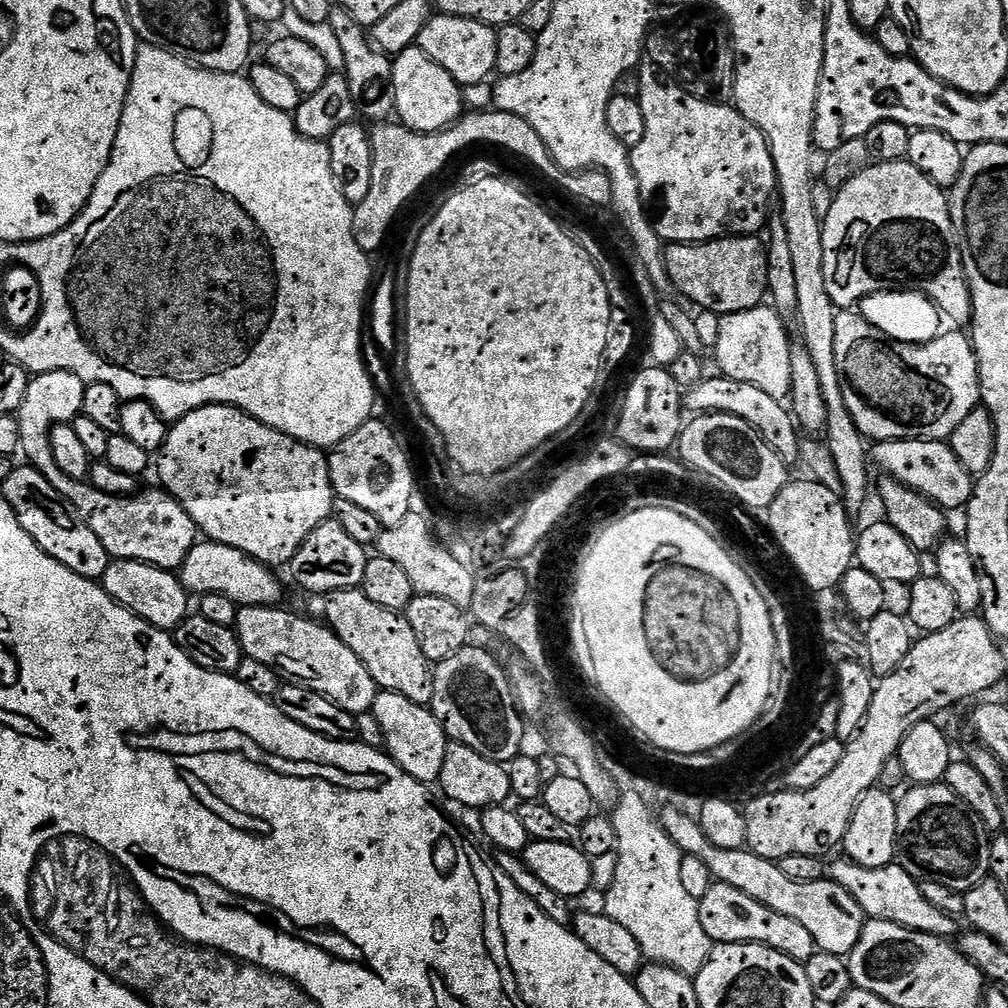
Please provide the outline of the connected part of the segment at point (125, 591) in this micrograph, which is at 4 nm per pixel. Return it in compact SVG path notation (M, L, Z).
M112 560L104 575L102 587L106 594L110 594L110 598L117 600L122 606L126 606L126 610L141 616L155 628L175 630L190 615L190 594L179 575L166 568L155 568L137 560Z

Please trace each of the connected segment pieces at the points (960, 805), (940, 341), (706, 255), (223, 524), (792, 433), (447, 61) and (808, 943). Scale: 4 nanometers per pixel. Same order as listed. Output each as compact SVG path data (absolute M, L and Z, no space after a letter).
M942 782L909 787L899 797L896 817L898 863L917 882L938 882L950 886L950 890L965 893L988 877L990 833L978 814L974 814L974 810L970 810L970 806Z
M844 310L837 315L834 322L834 362L838 362L838 374L842 382L842 394L846 398L846 406L858 426L858 430L865 438L872 442L881 440L942 440L947 441L952 435L952 431L980 404L980 379L978 378L978 366L976 365L976 352L972 348L972 341L963 331L945 331L932 341L924 344L904 344L902 341L889 340L884 336L882 330L878 330L871 325L864 316L856 310Z
M759 235L724 236L720 240L708 240L705 244L681 242L667 245L664 248L664 265L675 291L689 299L697 309L729 316L732 312L758 308L765 303L768 290L768 249Z
M207 404L206 407L195 408L190 414L175 421L168 429L166 442L160 447L159 453L155 457L154 468L160 471L161 482L159 481L159 483L184 507L186 514L190 514L190 518L194 518L197 529L203 535L205 532L208 535L205 537L209 541L234 546L234 550L242 550L246 554L250 554L260 564L269 566L291 565L294 554L298 554L302 542L306 542L306 538L310 538L310 534L314 534L316 527L329 520L334 512L334 493L327 455L321 449L313 448L310 444L303 444L301 440L290 438L286 434L258 422L254 417L247 416L239 408L233 408L227 404Z
M723 374L715 375L709 375L697 388L687 389L687 411L692 411L692 414L728 412L732 416L742 418L742 422L749 424L783 458L785 465L795 465L800 458L802 436L789 405L778 398L770 398L770 394L758 390L758 386L750 386L750 382L738 382Z
M436 14L426 22L426 26L422 26L416 44L432 61L442 66L442 70L446 70L446 74L450 74L457 84L467 86L480 84L488 75L491 77L495 73L498 58L496 33L497 29L491 24Z
M713 883L712 889L699 902L702 930L716 944L764 944L767 948L786 954L799 964L807 964L818 949L814 938L810 938L810 930L794 922L794 918L786 918L786 914L778 914L762 902L754 902L742 890L734 890L734 886Z

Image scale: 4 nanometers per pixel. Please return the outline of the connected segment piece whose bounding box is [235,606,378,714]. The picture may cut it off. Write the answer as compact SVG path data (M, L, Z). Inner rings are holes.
M284 606L241 607L236 613L235 630L245 656L254 658L254 662L266 662L276 672L333 700L342 710L353 714L371 712L378 689L374 678L370 678L370 670L362 666L358 654L339 640L331 628L320 624L295 616Z

